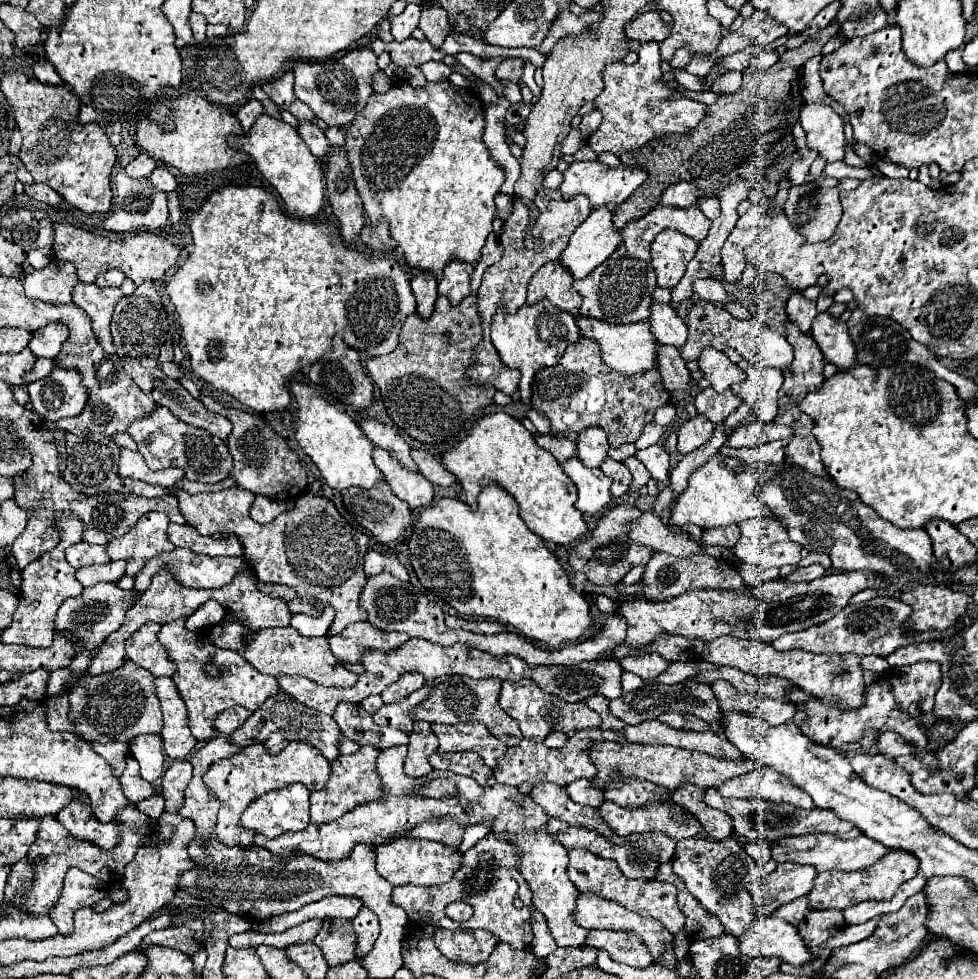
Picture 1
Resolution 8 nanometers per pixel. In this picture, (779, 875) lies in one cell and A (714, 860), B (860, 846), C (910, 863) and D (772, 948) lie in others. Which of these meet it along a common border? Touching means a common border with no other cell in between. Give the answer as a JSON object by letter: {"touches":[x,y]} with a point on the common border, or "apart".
{"A":{"touches":[751,895]},"B":{"touches":[801,864]},"C":{"touches":[813,884]},"D":{"touches":[765,916]}}

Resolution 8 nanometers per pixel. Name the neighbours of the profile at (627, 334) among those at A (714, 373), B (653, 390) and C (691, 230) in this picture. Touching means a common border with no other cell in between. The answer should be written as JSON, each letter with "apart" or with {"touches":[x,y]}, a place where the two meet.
{"A":"apart","B":{"touches":[611,367]},"C":{"touches":[607,321]}}

